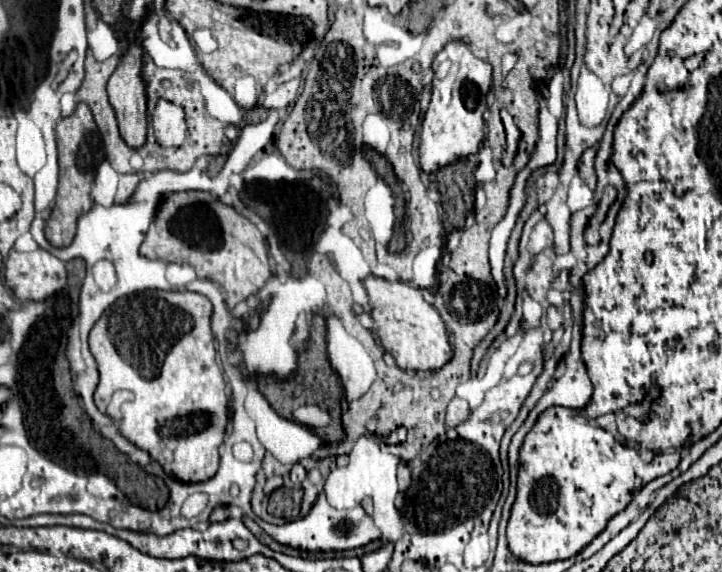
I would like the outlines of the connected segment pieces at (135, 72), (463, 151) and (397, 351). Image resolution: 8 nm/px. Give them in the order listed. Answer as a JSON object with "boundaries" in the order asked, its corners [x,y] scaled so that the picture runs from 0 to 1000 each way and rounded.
{"boundaries":[[[[181,73],[176,91],[168,98],[162,122],[154,129],[154,136],[148,143],[151,178],[159,189],[168,238],[181,259],[198,255],[201,234],[204,234],[204,171],[201,171],[201,143],[195,136],[195,98],[198,98],[195,80],[190,73]]],[[[622,73],[600,105],[597,178],[583,213],[580,287],[586,301],[602,301],[611,290],[658,269],[672,245],[669,196],[672,171],[680,154],[680,112],[655,98],[647,77]]],[[[511,483],[503,493],[517,556],[517,584],[522,601],[539,615],[558,647],[605,647],[627,622],[622,587],[608,545],[586,521],[586,514],[564,493],[539,493]]]]}

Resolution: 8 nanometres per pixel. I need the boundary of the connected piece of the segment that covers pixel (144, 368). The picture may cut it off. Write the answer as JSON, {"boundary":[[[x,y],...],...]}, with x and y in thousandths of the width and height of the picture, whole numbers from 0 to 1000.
{"boundary":[[[204,507],[165,521],[123,580],[123,612],[137,643],[132,710],[143,720],[157,685],[181,682],[187,699],[195,699],[195,720],[170,734],[168,759],[195,787],[204,787],[212,804],[223,808],[234,832],[253,843],[284,843],[298,832],[303,818],[303,780],[317,738],[317,692],[295,612],[292,545],[292,528],[273,510]]]}

